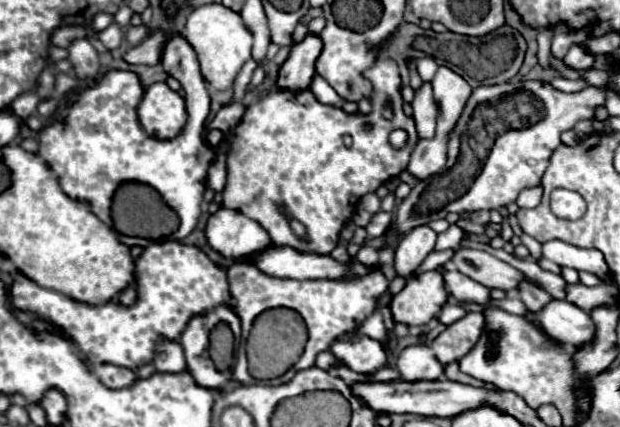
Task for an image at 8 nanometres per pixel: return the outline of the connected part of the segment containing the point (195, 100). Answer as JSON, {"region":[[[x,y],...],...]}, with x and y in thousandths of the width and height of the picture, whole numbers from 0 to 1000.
{"region":[[[176,166],[173,176],[166,176],[160,199],[137,208],[124,227],[124,241],[108,251],[98,288],[85,288],[63,311],[50,307],[44,293],[34,293],[34,316],[63,326],[63,354],[60,358],[69,372],[76,372],[79,391],[89,400],[89,410],[95,419],[98,443],[118,466],[140,471],[147,494],[176,532],[182,527],[179,504],[173,504],[173,475],[179,475],[179,447],[185,447],[185,438],[192,438],[192,431],[202,426],[244,429],[247,443],[253,443],[260,457],[266,457],[266,475],[289,499],[292,527],[269,560],[290,564],[318,529],[321,504],[324,504],[324,471],[327,471],[327,452],[331,452],[334,396],[344,377],[344,354],[327,330],[331,279],[337,269],[337,222],[331,213],[331,190],[327,190],[324,176],[308,176],[308,185],[302,185],[302,265],[305,265],[305,279],[302,279],[302,293],[292,307],[292,316],[285,316],[282,326],[273,326],[273,330],[240,321],[231,307],[231,297],[224,293],[218,265],[221,265],[221,246],[224,246],[227,227],[231,227],[231,204],[227,204],[218,171],[211,171],[211,166]]]}

